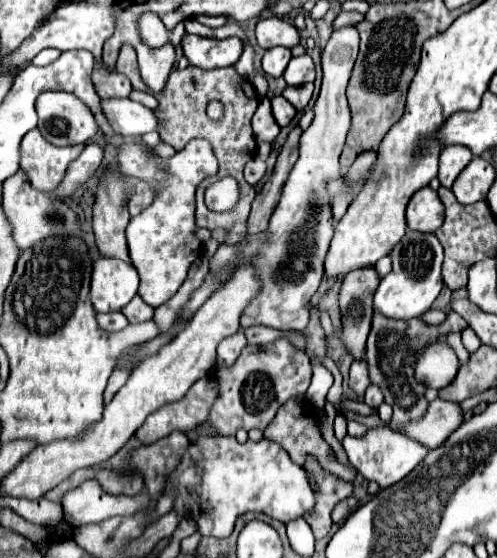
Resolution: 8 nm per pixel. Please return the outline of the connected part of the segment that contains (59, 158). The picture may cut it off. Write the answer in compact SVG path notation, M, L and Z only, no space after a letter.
M32 129L22 139L20 147L20 167L28 173L34 189L52 193L66 173L70 161L82 153L84 145L74 147L54 147L50 145L38 129Z

